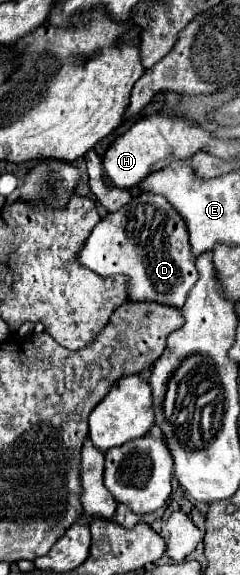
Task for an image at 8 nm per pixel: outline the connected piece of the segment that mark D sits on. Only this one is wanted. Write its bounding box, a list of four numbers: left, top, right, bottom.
[77,195,199,309]

